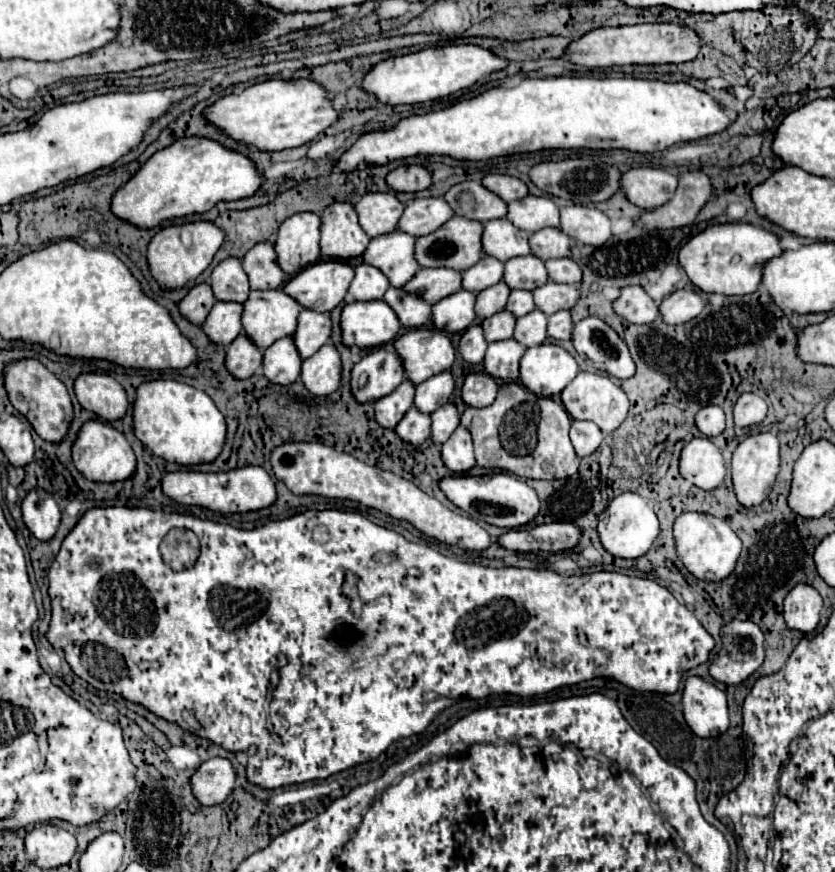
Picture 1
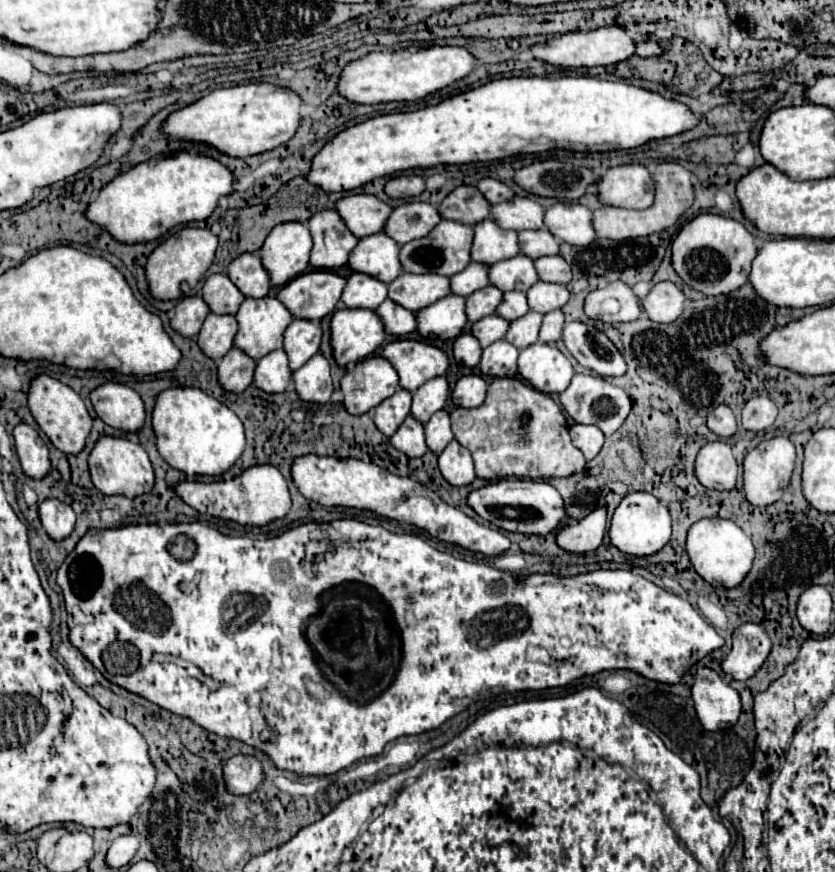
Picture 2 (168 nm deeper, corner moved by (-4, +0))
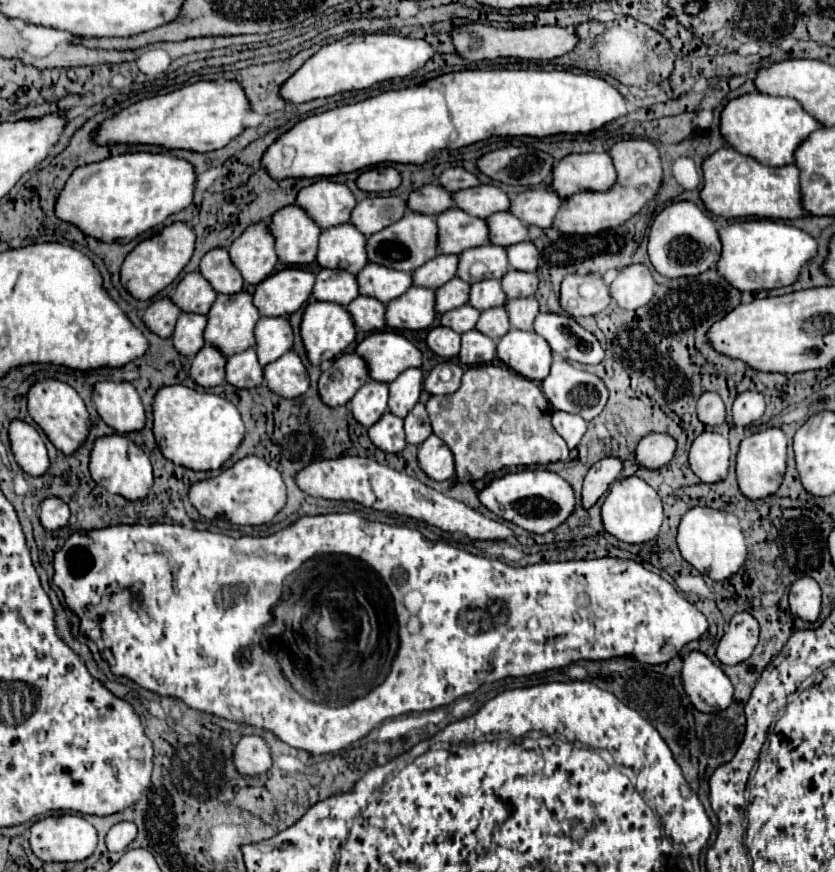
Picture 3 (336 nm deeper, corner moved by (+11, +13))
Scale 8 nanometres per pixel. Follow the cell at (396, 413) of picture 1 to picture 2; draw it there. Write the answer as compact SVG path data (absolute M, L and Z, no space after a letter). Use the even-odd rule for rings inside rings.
M399 388L391 398L383 400L375 408L375 426L385 436L391 436L401 426L401 422L409 416L409 410L411 410L411 392Z

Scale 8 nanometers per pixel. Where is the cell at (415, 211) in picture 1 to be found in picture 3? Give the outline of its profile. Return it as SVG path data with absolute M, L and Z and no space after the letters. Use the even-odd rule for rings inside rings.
M368 197L356 203L350 223L366 237L396 223L406 213L406 201L400 197Z

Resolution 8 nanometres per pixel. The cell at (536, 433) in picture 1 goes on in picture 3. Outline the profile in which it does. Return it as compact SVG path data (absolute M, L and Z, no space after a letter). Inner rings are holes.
M506 365L468 367L464 371L460 389L444 397L430 397L426 403L426 411L430 415L434 435L438 435L448 445L448 449L452 449L456 463L456 479L460 483L480 481L486 475L496 473L504 467L530 467L564 461L570 453L566 441L554 431L550 423L550 403L538 383L522 377Z

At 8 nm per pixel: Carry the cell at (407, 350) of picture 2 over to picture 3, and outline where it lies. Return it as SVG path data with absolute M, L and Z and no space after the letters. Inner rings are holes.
M378 331L358 343L356 353L368 361L368 375L380 383L392 383L402 371L422 365L420 351L402 335Z

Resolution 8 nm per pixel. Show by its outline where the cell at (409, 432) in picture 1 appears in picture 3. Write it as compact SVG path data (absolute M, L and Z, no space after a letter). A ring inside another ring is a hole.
M390 411L384 413L380 421L376 421L376 425L368 429L368 437L384 453L398 453L406 447L402 419L392 415Z

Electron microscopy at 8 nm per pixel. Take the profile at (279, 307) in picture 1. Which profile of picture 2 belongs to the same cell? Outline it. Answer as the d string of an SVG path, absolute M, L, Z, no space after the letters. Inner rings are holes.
M275 296L245 298L237 312L237 322L239 322L239 332L235 336L235 346L241 348L245 354L249 354L253 360L261 360L271 350L283 346L283 332L293 322L293 314Z

